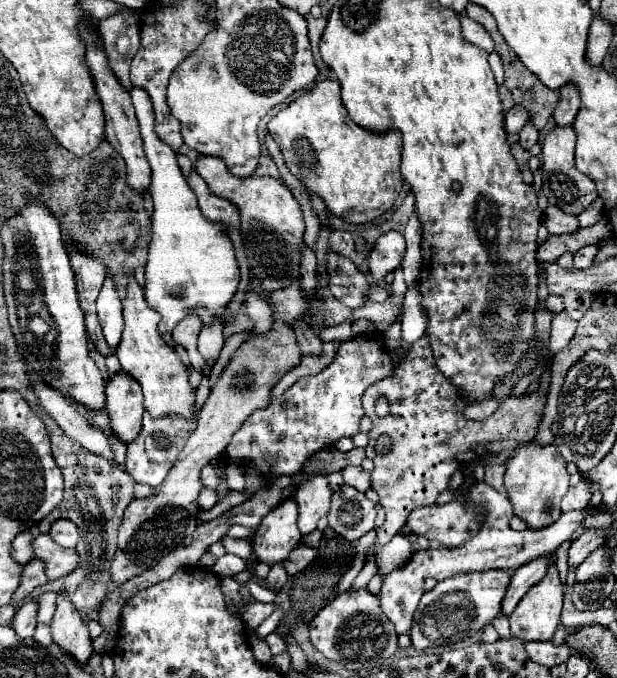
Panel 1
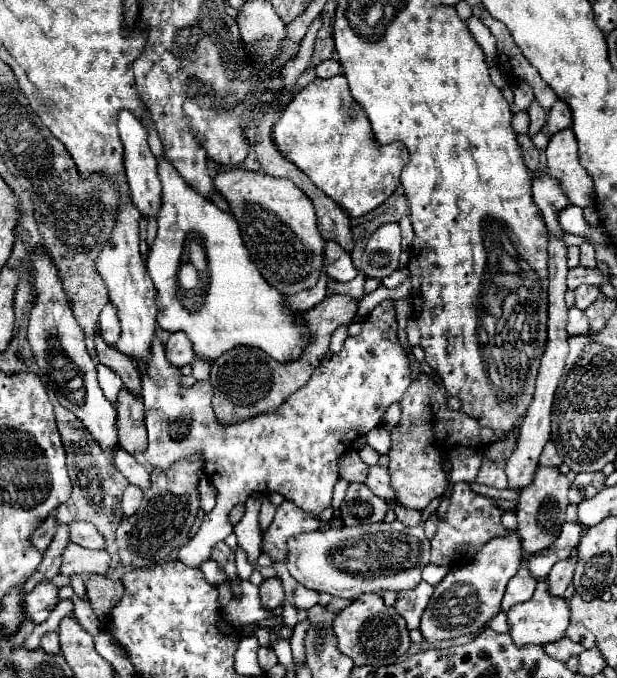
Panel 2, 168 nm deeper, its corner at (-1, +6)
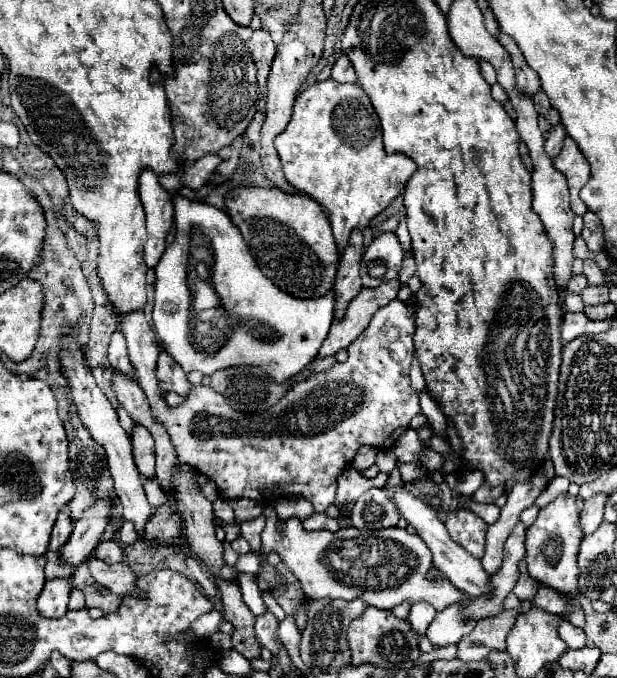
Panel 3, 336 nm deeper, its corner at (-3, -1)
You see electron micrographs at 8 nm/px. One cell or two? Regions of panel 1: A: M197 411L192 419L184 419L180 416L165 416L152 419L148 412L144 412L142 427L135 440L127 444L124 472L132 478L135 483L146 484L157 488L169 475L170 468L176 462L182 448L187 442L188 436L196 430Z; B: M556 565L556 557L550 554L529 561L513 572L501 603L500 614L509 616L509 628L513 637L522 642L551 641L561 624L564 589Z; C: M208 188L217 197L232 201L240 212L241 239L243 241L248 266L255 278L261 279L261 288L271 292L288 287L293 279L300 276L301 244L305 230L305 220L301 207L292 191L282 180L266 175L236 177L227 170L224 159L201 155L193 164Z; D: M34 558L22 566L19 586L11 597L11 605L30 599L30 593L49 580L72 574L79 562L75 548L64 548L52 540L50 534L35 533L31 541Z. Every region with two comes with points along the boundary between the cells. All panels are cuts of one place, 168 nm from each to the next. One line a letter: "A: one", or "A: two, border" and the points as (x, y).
A: one
B: two, border (545, 556), (547, 561), (545, 573), (517, 602), (509, 616)
C: one
D: two, border (34, 558), (37, 558), (42, 563), (44, 573), (49, 579)

